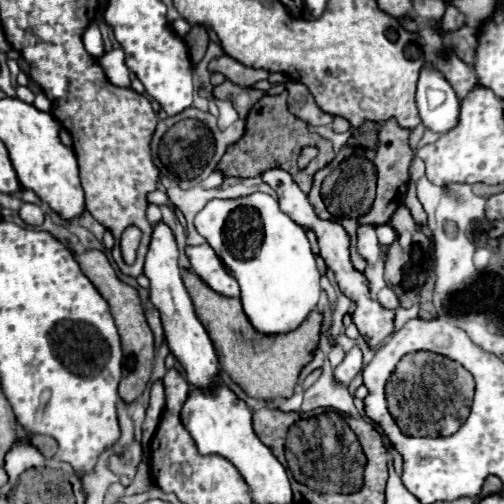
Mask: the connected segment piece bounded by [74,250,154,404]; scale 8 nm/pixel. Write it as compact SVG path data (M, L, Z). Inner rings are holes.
M86 250L82 254L74 252L74 258L80 264L82 272L98 288L102 298L108 302L110 312L114 316L116 328L120 332L120 342L122 342L122 348L124 348L124 368L122 368L122 380L120 380L118 392L120 392L120 398L130 404L130 402L138 400L140 394L144 392L144 388L150 380L150 374L152 374L152 360L154 360L154 338L152 338L152 330L148 328L140 296L138 296L136 288L118 280L118 276L116 276L114 268L110 266L104 252L100 252L100 250Z

